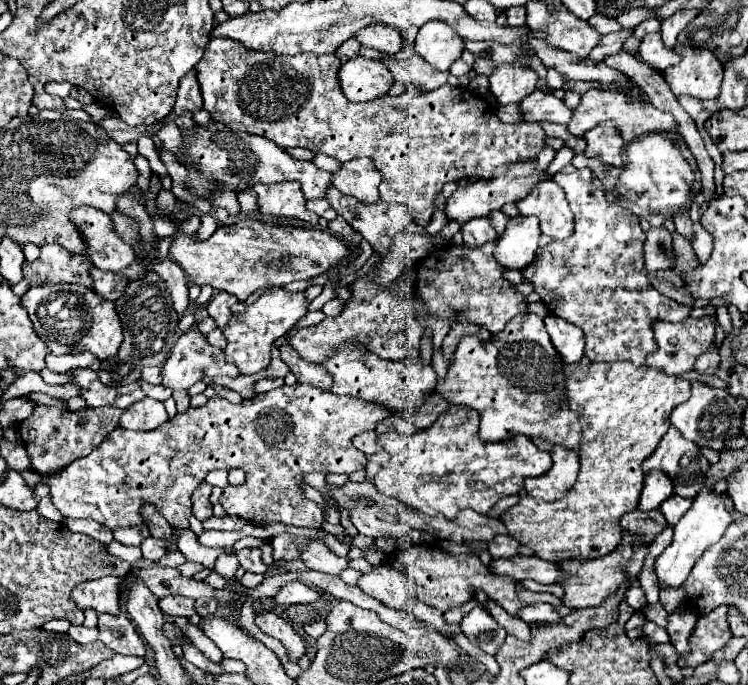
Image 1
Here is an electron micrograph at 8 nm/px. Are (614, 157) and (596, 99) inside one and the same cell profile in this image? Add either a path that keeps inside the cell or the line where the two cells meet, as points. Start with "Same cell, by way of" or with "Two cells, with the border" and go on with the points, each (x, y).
Two cells, with the border (583, 137), (585, 132), (594, 128), (597, 124), (611, 121), (626, 143)

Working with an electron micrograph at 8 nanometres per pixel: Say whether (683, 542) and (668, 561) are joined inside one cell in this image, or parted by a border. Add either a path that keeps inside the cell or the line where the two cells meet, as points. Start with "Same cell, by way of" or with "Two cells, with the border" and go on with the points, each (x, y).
Same cell, by way of (670, 558)

